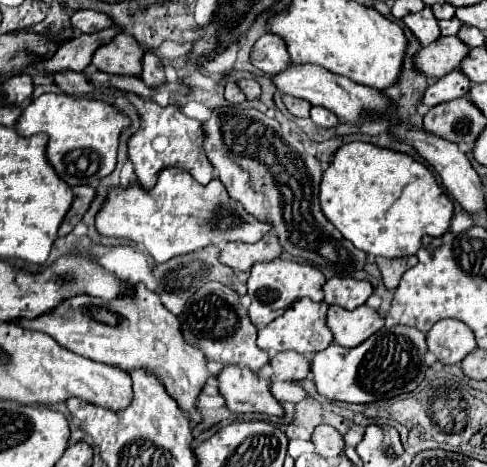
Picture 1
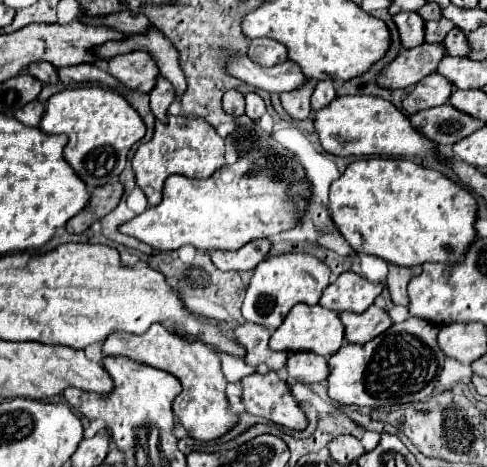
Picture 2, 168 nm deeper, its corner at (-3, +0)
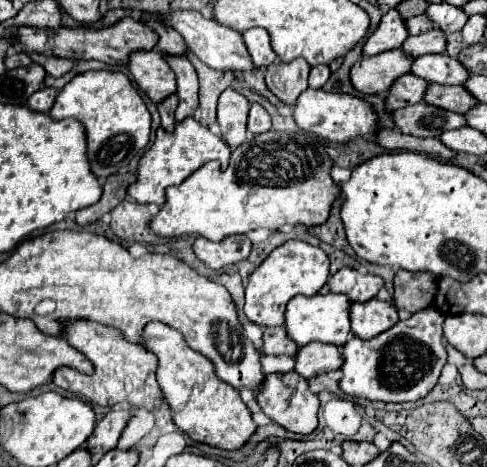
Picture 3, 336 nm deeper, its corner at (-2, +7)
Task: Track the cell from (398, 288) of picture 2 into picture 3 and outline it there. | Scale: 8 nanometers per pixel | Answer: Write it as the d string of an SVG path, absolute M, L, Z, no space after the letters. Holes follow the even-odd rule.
M399 270L393 280L393 286L395 286L393 304L399 310L411 312L411 314L427 308L435 294L435 286L437 286L435 282L437 282L437 278L429 272Z

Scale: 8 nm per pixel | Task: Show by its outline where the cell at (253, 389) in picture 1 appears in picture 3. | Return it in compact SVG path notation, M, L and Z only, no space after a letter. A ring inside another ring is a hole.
M283 372L283 374L265 374L261 388L257 390L257 404L261 410L277 424L285 426L291 432L309 434L317 428L317 410L319 398L309 390L307 380L301 378L297 372Z

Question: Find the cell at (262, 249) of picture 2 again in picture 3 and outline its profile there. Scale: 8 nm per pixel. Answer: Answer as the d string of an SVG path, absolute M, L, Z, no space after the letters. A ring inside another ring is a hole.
M235 234L235 236L227 236L221 242L197 238L193 248L201 262L205 262L213 270L219 270L223 266L247 260L247 256L251 254L253 242L245 234Z

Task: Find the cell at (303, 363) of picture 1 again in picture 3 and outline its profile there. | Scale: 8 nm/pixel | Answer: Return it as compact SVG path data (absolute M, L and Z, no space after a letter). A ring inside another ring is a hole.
M311 342L297 350L295 372L303 378L313 378L341 368L341 348L323 342Z

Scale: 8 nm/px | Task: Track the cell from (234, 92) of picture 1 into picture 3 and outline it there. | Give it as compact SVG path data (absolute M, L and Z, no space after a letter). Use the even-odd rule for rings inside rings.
M227 88L219 96L217 124L229 146L239 146L245 142L247 112L249 112L249 100L243 94L239 94L237 90Z

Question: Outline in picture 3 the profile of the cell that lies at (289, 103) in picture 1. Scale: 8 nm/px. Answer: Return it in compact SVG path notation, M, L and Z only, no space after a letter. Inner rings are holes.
M301 58L289 64L271 64L265 72L265 82L281 102L293 106L293 102L297 102L297 96L301 96L301 92L307 90L309 70L311 66Z

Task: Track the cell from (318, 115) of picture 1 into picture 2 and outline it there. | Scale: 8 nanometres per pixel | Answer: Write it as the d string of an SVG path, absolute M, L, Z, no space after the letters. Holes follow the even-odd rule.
M324 79L318 81L312 93L312 109L316 111L318 107L326 107L326 103L330 103L336 97L336 89L334 89L334 81L332 79Z

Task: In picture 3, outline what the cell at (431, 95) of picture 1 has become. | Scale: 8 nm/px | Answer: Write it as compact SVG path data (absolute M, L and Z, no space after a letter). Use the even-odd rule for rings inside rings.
M403 74L391 86L391 92L387 98L387 108L399 110L399 108L405 108L411 104L419 104L423 100L427 88L429 88L429 84L425 84L425 80L421 80L419 76Z

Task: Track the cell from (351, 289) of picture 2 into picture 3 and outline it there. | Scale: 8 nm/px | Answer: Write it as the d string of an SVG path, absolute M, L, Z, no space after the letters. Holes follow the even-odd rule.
M341 268L327 280L327 284L319 292L321 294L327 294L327 292L345 294L353 302L367 302L375 298L381 286L383 286L383 280L379 276L363 274L355 268Z

